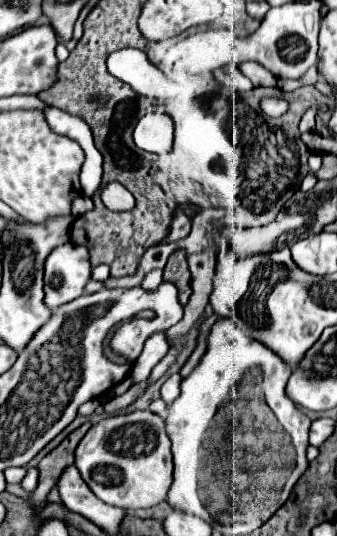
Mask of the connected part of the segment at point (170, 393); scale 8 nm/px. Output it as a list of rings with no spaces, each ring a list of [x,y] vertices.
[[[173,374],[161,388],[161,398],[169,404],[173,404],[173,400],[177,400],[177,394],[181,394],[181,376]]]

